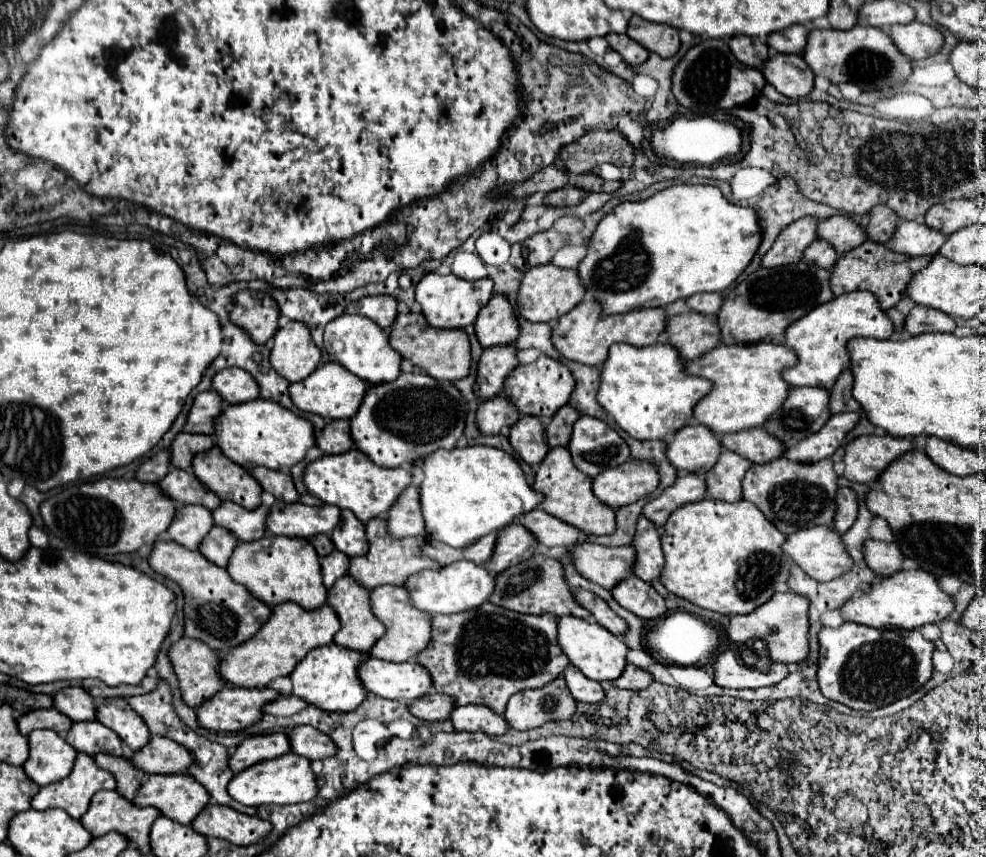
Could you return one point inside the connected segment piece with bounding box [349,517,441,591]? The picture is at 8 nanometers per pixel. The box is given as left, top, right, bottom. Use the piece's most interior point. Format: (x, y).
(389, 561)

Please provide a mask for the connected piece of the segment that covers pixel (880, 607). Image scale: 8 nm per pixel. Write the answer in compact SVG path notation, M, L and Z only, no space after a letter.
M899 571L893 577L883 577L879 585L871 585L869 595L857 595L841 609L847 621L877 629L917 629L927 623L941 623L955 609L955 599L945 593L937 579L927 571Z

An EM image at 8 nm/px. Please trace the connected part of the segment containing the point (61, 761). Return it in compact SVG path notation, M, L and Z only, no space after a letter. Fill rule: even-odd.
M39 729L29 735L29 759L23 763L25 773L39 785L51 785L65 779L75 765L77 749L51 729Z

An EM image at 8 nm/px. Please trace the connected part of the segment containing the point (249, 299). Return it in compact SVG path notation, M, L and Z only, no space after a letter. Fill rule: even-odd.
M239 291L231 319L243 327L255 343L265 345L279 329L279 307L277 301L263 291Z

